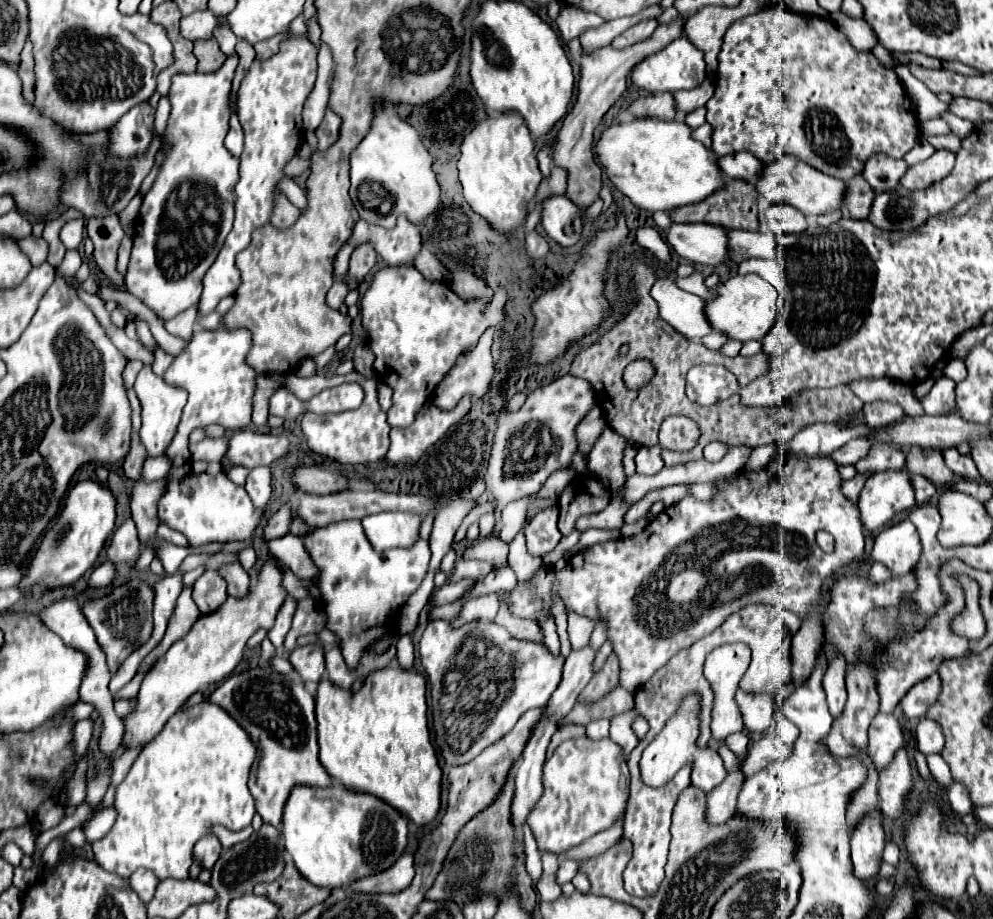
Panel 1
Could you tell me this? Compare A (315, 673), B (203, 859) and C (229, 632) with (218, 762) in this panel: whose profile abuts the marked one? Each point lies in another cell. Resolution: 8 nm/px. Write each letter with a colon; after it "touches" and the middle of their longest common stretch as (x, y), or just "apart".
A: apart
B: touches (195, 845)
C: touches (163, 727)

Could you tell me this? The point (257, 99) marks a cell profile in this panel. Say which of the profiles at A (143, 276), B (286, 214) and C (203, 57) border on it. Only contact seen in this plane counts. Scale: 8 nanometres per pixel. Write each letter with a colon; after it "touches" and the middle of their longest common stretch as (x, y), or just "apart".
A: touches (227, 233)
B: touches (271, 207)
C: apart

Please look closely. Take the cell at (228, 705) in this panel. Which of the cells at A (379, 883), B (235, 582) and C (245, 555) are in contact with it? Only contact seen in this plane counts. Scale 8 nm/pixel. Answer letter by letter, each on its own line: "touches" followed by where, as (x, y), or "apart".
A: apart
B: apart
C: apart

